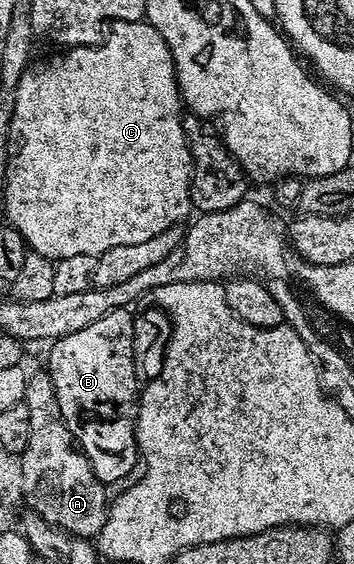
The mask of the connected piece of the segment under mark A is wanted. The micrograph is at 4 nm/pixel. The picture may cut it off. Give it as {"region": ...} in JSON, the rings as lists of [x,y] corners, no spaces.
{"region":[[[46,370],[32,371],[27,377],[23,405],[29,410],[29,446],[18,457],[19,480],[30,511],[41,514],[45,522],[74,536],[98,537],[107,521],[108,485],[93,474],[93,466],[71,439],[67,421],[57,406],[57,390]]]}

